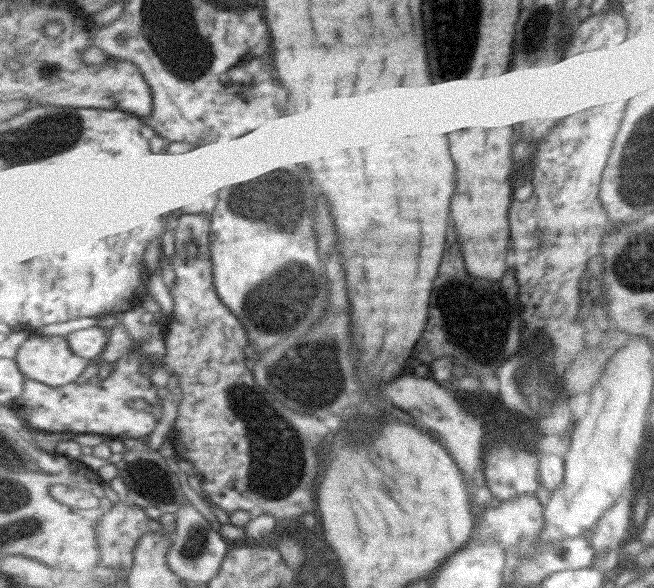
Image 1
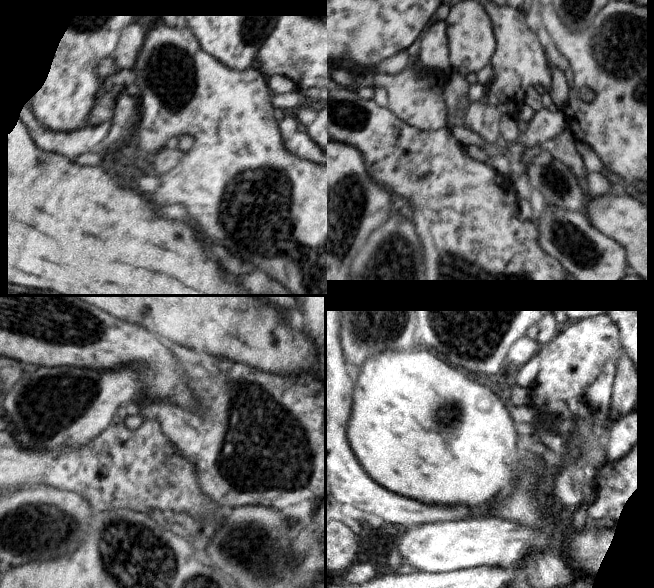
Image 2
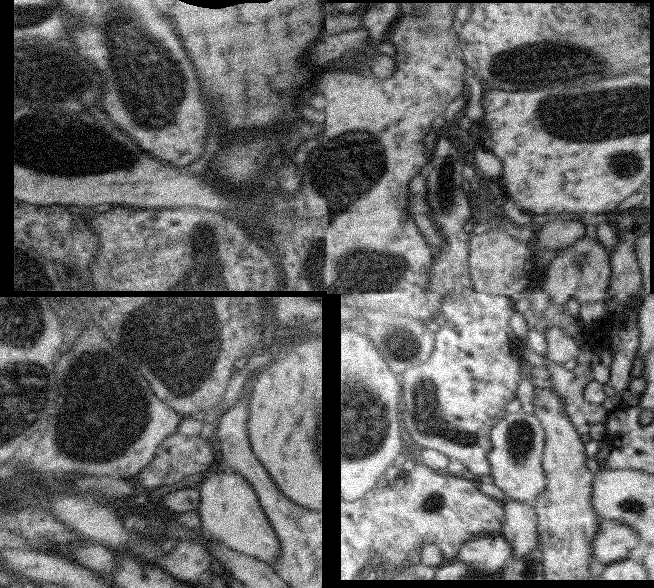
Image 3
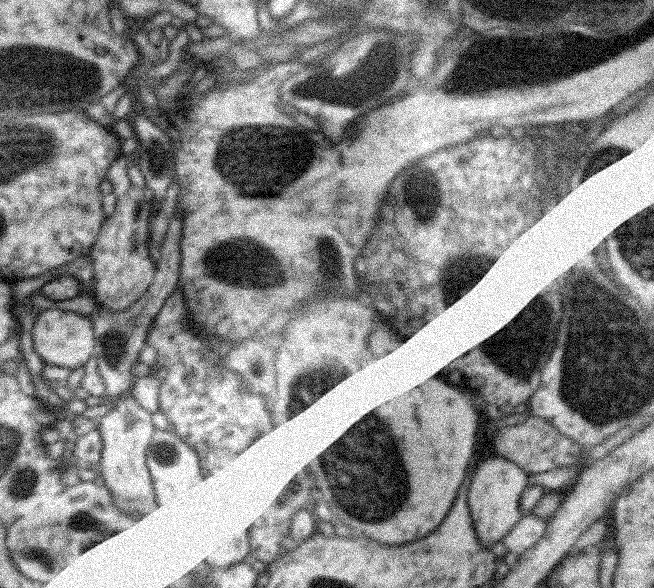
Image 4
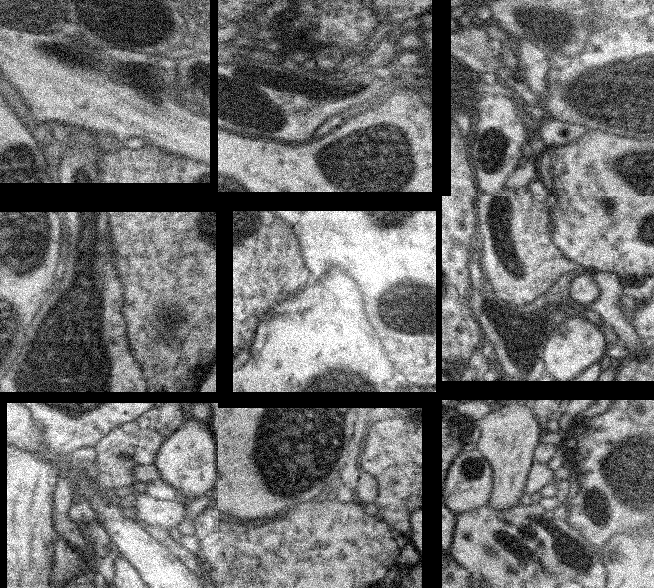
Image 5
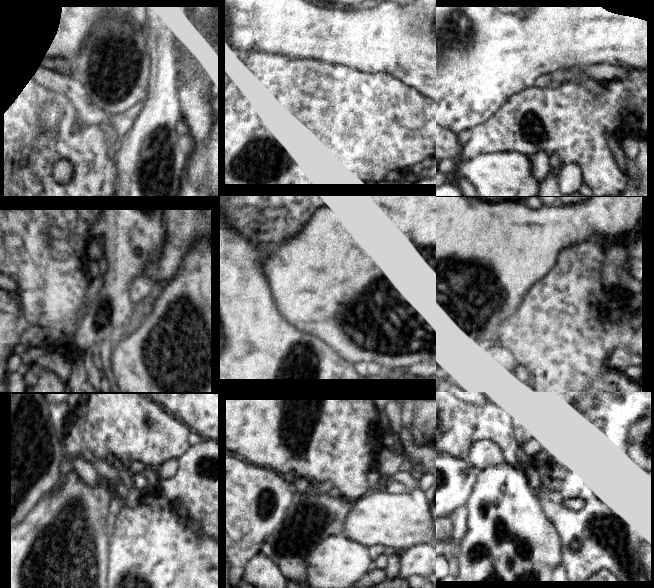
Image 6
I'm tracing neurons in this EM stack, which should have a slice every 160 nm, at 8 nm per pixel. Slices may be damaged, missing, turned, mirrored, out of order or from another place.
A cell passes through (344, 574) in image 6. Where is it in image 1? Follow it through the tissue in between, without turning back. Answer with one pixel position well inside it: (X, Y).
(42, 360)

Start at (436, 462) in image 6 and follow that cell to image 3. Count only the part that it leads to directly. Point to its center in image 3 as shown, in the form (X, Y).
(519, 474)

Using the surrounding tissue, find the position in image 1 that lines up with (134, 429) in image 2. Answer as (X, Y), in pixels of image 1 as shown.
(531, 192)

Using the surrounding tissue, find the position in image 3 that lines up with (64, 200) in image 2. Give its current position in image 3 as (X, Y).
(301, 24)

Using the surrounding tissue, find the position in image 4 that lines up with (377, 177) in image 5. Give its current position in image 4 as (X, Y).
(248, 169)

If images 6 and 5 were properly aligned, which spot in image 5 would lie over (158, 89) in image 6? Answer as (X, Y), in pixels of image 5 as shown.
(149, 68)

